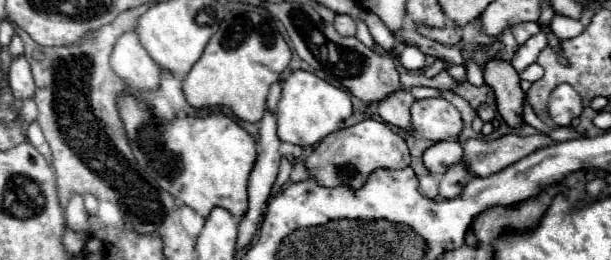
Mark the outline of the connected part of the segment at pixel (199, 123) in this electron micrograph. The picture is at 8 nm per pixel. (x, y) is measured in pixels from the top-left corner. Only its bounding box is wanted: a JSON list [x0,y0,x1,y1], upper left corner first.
[119,94,257,218]

